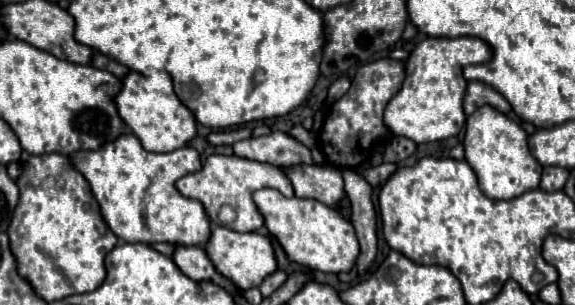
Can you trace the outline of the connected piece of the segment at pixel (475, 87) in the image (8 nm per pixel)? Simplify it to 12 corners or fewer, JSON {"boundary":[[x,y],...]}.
{"boundary":[[470,82],[466,114],[484,104],[510,114],[510,104],[482,82]]}

